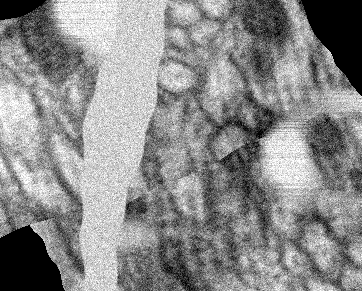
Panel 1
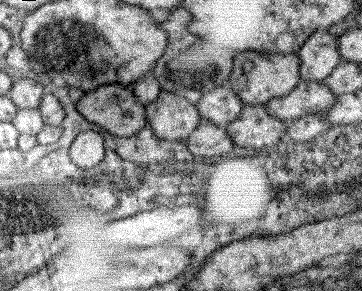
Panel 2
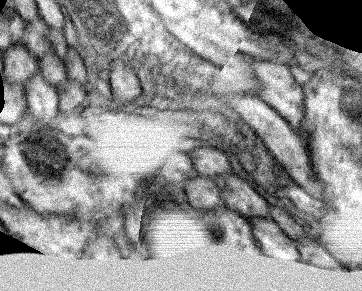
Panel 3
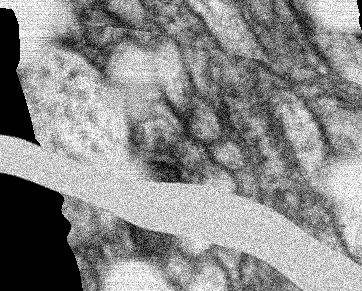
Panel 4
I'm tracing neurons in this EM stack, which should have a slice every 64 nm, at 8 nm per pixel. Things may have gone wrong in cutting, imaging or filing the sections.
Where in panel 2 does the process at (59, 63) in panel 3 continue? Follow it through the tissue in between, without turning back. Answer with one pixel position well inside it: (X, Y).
(28, 122)

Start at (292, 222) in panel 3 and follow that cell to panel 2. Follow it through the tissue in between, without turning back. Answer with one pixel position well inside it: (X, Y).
(306, 129)

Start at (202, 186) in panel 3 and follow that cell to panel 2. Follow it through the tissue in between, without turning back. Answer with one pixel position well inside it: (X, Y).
(221, 106)

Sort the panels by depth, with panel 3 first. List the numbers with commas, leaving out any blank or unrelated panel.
3, 4, 1, 2

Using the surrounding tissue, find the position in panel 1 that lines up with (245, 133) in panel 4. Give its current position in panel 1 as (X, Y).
(243, 195)

